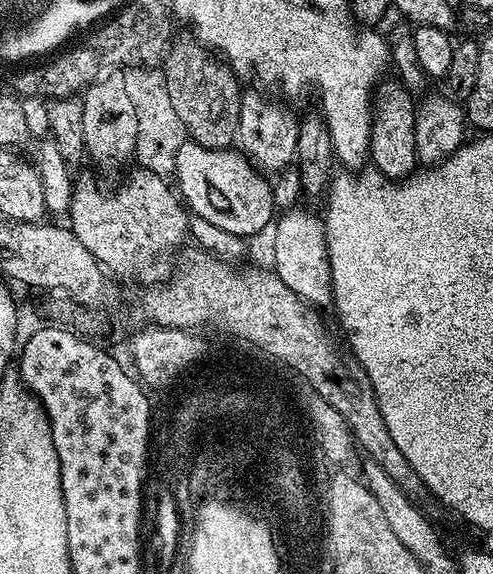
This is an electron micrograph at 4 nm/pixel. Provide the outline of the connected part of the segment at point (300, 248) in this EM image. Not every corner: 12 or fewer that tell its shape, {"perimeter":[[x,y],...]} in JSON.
{"perimeter":[[309,209],[274,221],[273,271],[316,310],[333,304],[327,225]]}

